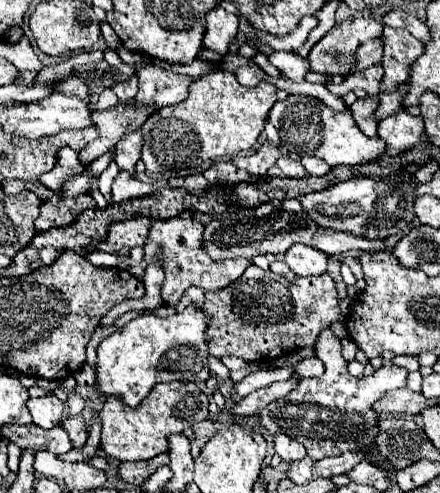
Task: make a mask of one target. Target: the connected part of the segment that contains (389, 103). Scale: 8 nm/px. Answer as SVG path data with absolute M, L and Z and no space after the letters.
M404 83L404 85L400 85L394 93L382 93L382 95L380 95L380 107L378 107L378 109L376 109L376 113L374 113L374 119L378 121L378 119L380 119L380 117L384 117L386 113L390 115L390 113L398 111L398 109L402 107L400 97L404 97L404 91L406 91L406 83Z

